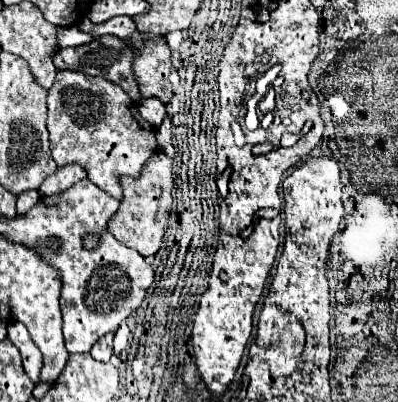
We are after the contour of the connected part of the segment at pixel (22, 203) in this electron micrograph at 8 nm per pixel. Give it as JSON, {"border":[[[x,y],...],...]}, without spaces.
{"border":[[[25,191],[17,197],[17,217],[27,213],[27,209],[31,209],[35,203],[39,201],[39,193],[37,191]]]}

